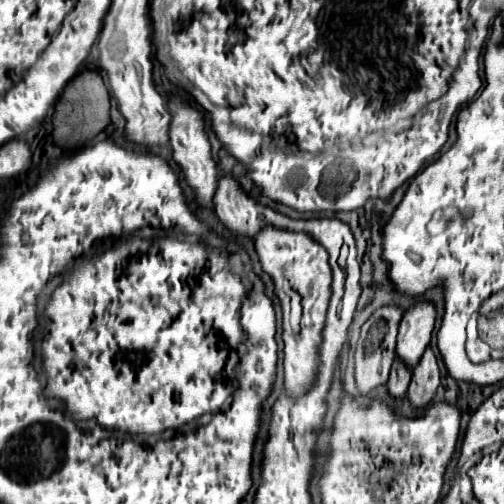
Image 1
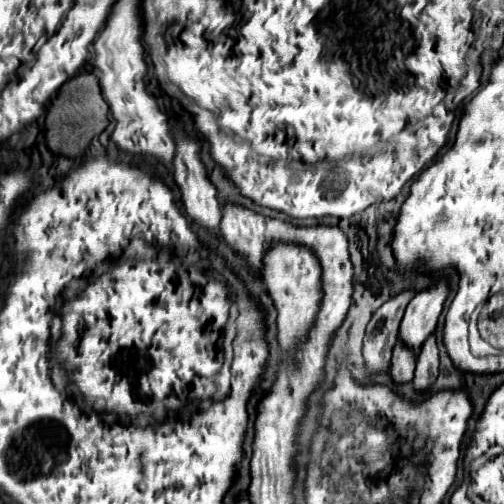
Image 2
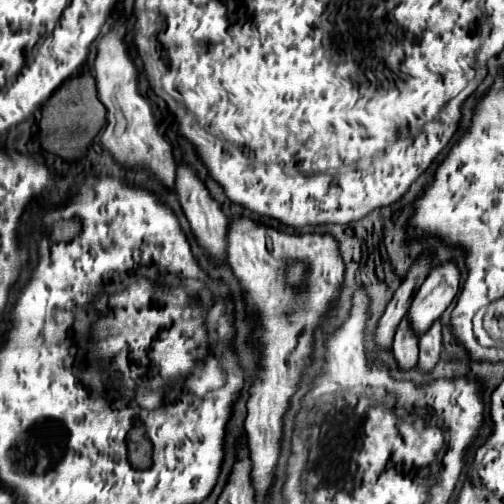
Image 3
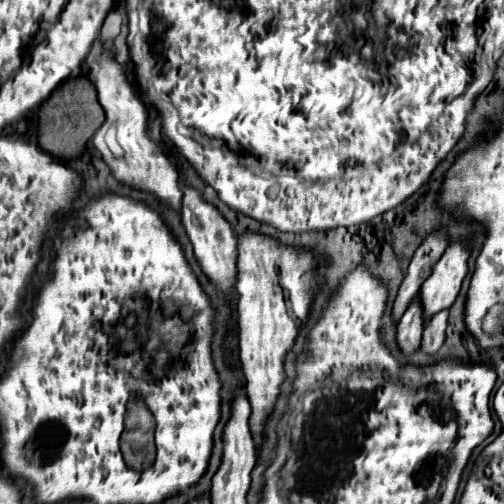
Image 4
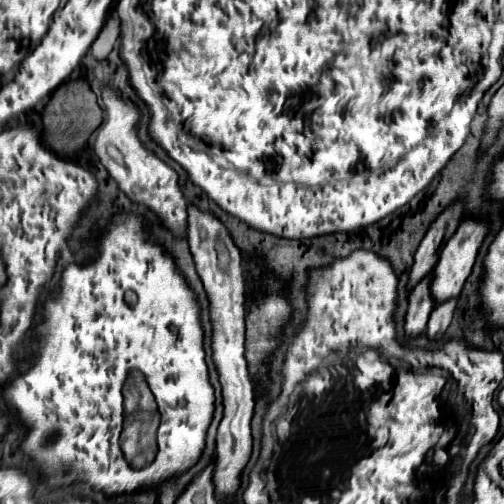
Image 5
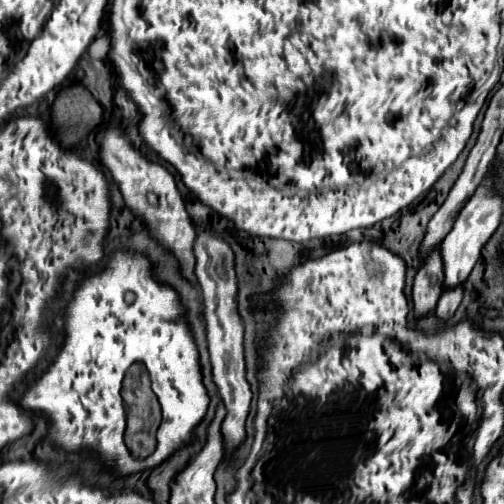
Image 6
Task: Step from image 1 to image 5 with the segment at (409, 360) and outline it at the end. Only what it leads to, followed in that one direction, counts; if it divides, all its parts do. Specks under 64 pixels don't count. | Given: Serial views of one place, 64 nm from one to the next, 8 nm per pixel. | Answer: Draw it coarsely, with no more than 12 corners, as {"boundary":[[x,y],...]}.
{"boundary":[[464,220],[444,244],[430,294],[434,306],[458,298],[486,224]]}

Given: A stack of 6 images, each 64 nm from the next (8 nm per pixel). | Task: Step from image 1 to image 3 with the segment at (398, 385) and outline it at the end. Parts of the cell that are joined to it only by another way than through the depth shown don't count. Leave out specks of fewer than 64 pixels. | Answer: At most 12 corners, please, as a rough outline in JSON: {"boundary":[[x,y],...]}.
{"boundary":[[406,320],[396,330],[392,354],[398,368],[418,362],[418,338]]}

